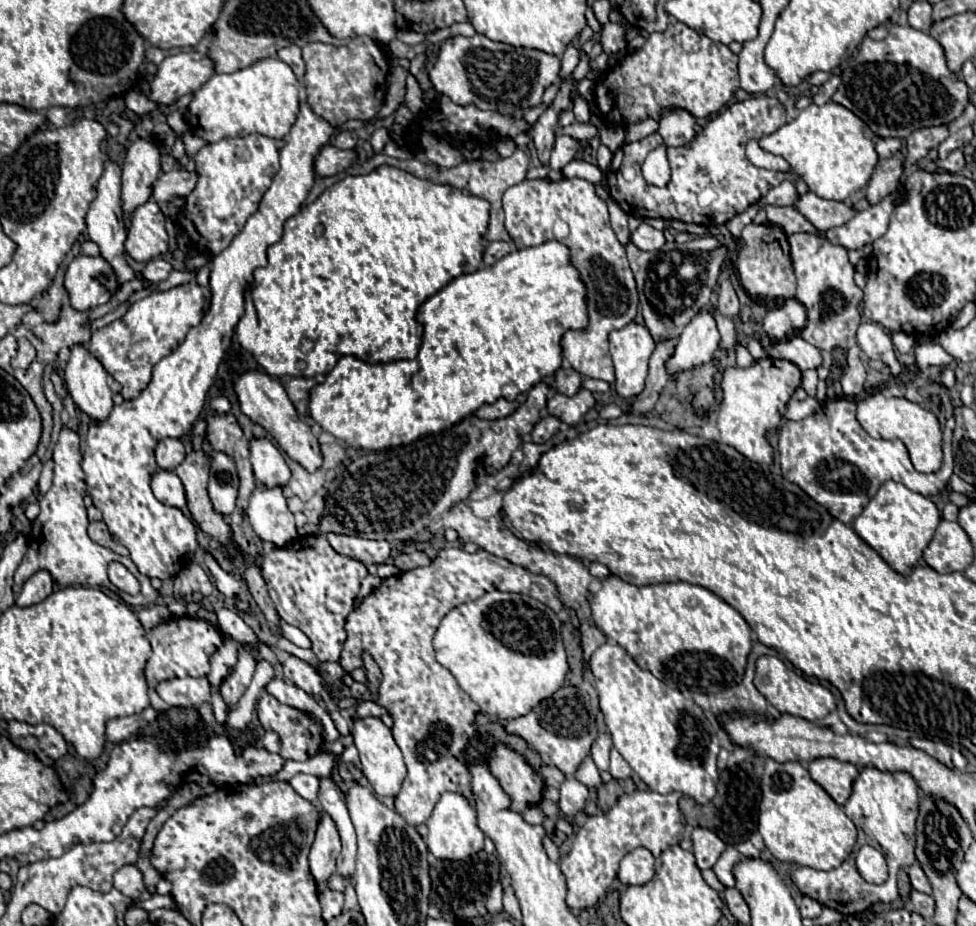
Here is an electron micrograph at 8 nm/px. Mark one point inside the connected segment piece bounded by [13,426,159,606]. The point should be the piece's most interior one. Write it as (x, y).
(60, 531)

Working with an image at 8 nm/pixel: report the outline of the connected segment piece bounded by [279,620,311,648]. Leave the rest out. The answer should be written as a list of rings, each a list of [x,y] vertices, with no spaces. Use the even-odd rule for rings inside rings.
[[[279,620],[279,630],[281,630],[281,636],[287,638],[287,640],[291,640],[293,644],[297,644],[297,646],[301,646],[301,648],[311,648],[309,638],[307,638],[299,628],[295,628],[295,626]]]

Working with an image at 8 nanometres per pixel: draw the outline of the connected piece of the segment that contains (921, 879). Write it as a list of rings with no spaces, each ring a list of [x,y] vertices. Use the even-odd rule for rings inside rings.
[[[913,864],[907,868],[907,874],[911,878],[911,886],[917,890],[917,892],[923,892],[923,894],[931,894],[931,884],[925,876],[925,872],[921,870],[919,864]]]

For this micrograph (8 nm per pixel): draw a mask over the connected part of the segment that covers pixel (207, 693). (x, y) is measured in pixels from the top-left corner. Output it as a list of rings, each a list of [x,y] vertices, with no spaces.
[[[173,678],[161,682],[157,694],[169,706],[193,708],[211,702],[211,684],[207,678]]]

